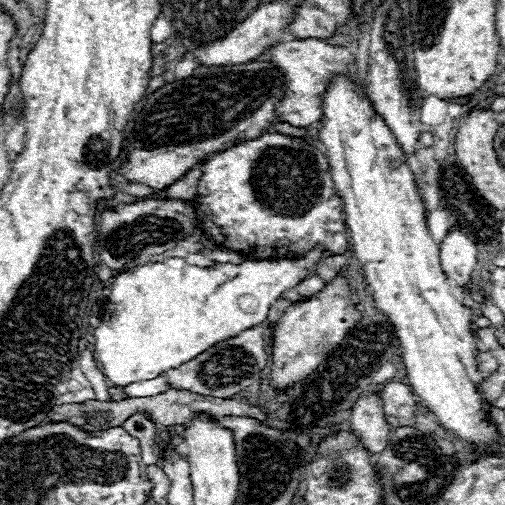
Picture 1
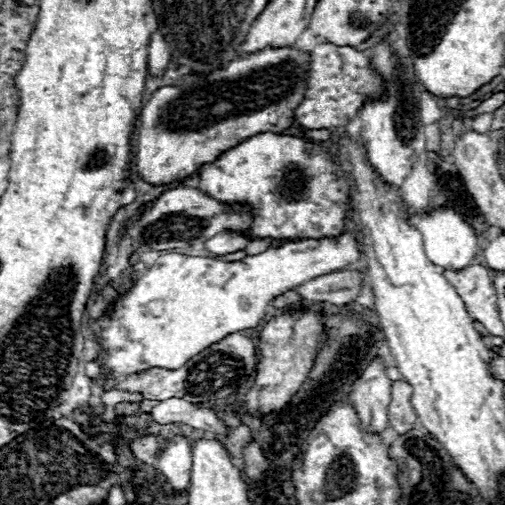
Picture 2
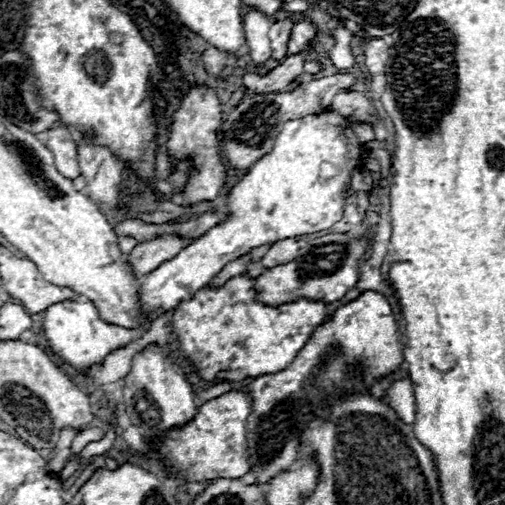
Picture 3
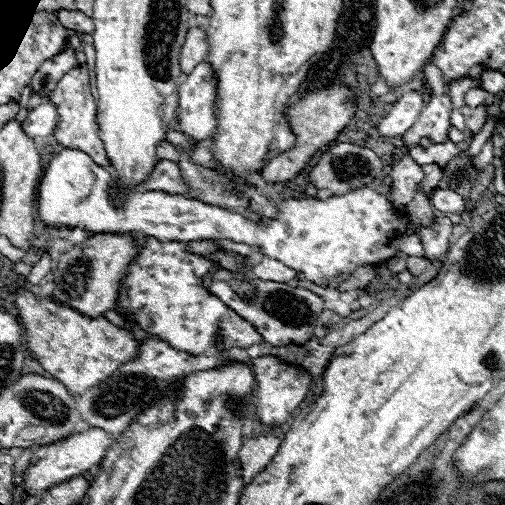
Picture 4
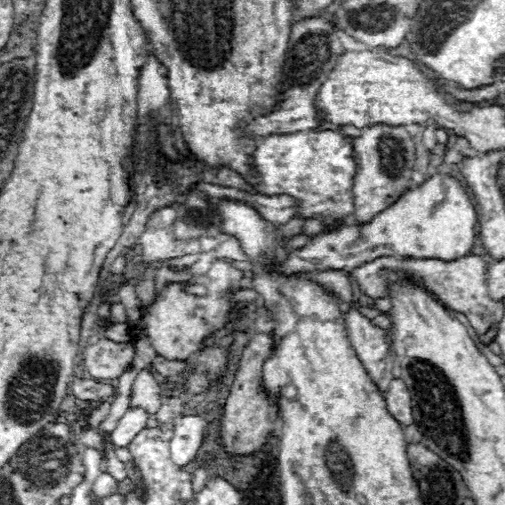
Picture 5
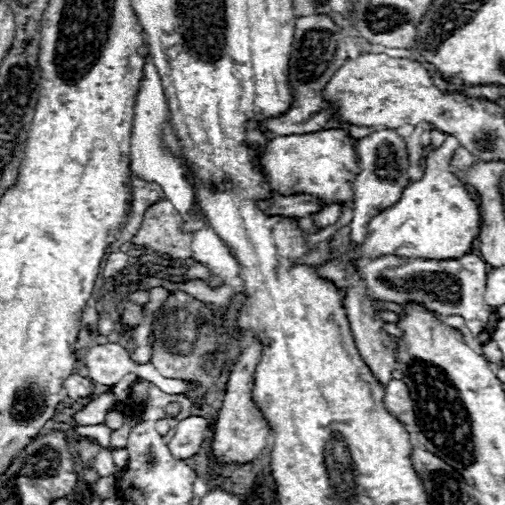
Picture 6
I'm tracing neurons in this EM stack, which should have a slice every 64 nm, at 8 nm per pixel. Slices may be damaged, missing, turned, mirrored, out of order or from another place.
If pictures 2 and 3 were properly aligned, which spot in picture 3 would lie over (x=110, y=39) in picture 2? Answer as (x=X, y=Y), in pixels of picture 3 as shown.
(x=454, y=411)

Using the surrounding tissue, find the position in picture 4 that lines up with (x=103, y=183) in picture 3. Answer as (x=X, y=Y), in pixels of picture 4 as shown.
(x=199, y=97)

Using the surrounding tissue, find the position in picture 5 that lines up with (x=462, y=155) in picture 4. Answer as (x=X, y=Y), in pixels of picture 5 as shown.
(x=113, y=436)

